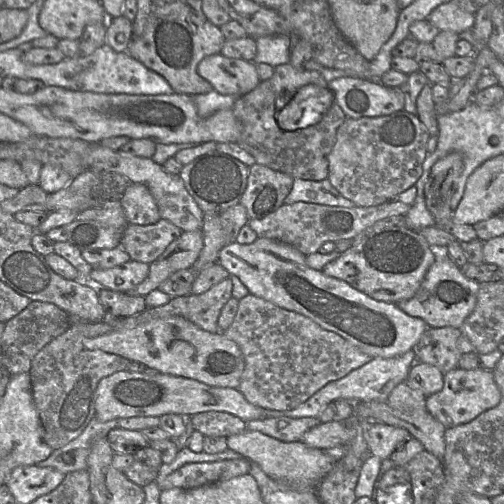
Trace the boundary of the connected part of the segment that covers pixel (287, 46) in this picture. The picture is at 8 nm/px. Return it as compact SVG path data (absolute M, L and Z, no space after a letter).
M279 34L263 36L256 39L257 53L253 59L255 64L265 63L272 67L289 63L292 36Z

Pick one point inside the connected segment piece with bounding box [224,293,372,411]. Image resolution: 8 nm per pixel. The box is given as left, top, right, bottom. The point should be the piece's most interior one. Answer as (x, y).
(288, 357)

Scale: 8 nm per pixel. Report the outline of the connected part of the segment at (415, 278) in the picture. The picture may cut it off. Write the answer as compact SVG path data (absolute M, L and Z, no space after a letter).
M371 226L353 239L352 245L321 272L345 281L378 301L398 303L418 291L436 257L434 249L419 231L406 226Z

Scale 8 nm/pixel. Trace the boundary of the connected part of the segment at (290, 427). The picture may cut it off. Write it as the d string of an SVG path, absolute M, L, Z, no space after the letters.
M269 417L246 422L246 430L258 431L282 442L300 441L303 434L320 423L319 418Z

